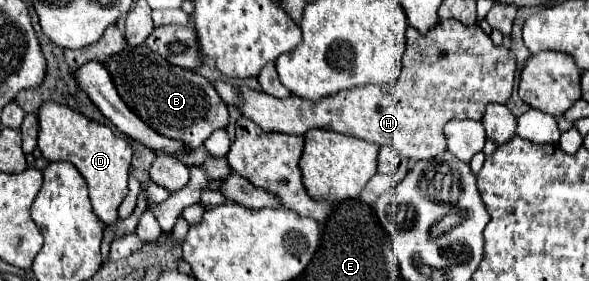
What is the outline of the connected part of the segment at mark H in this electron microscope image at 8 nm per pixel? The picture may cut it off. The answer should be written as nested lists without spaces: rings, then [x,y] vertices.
[[[457,19],[439,21],[429,33],[421,35],[417,29],[407,29],[407,49],[403,55],[403,69],[395,83],[389,85],[363,85],[325,97],[325,101],[301,101],[291,95],[287,99],[275,99],[267,93],[253,91],[249,87],[239,87],[239,111],[243,117],[249,117],[263,131],[287,133],[287,135],[305,135],[311,129],[327,129],[341,135],[357,137],[375,145],[393,145],[409,163],[423,161],[427,157],[437,157],[447,151],[443,125],[453,119],[475,119],[479,121],[489,103],[507,103],[513,91],[517,61],[509,49],[503,45],[493,45],[491,37],[479,25],[463,25]]]

